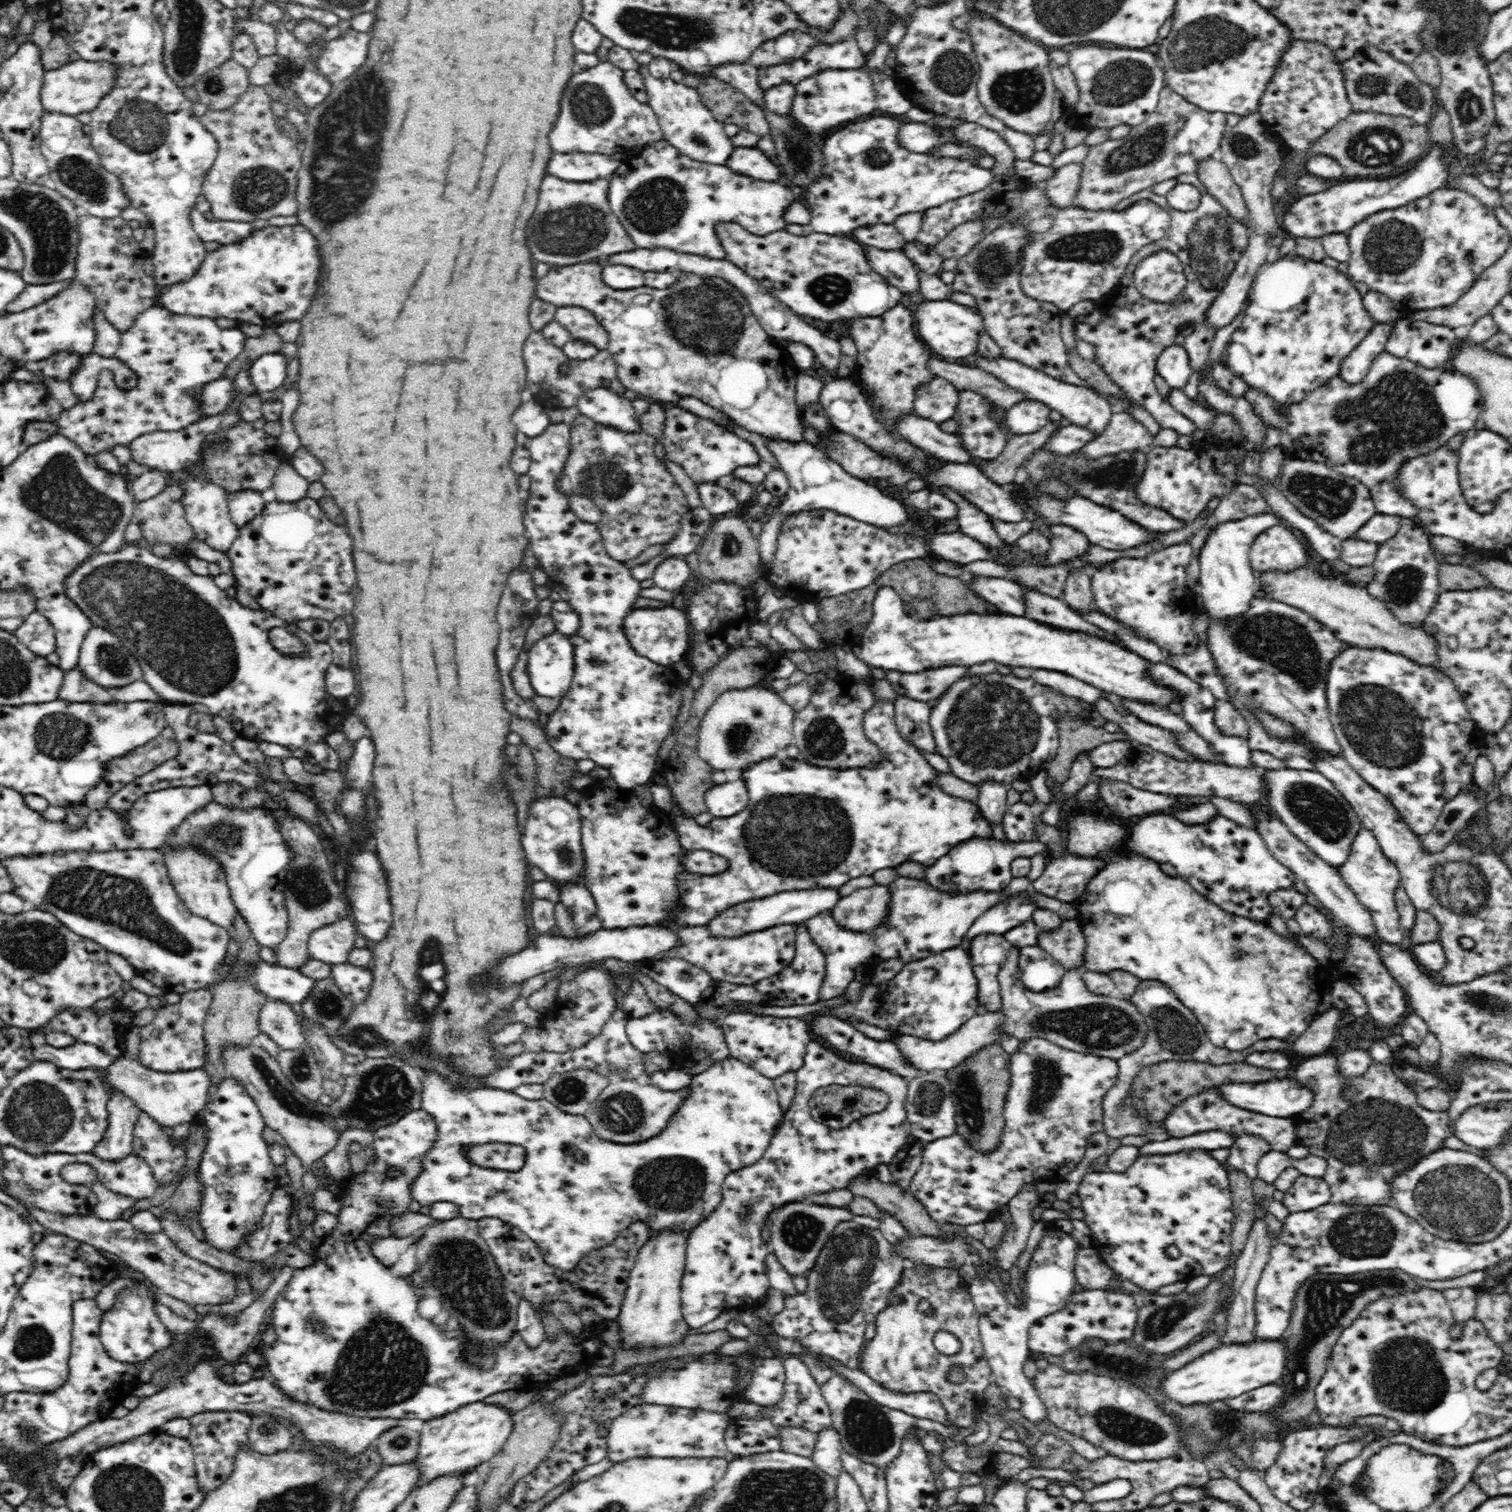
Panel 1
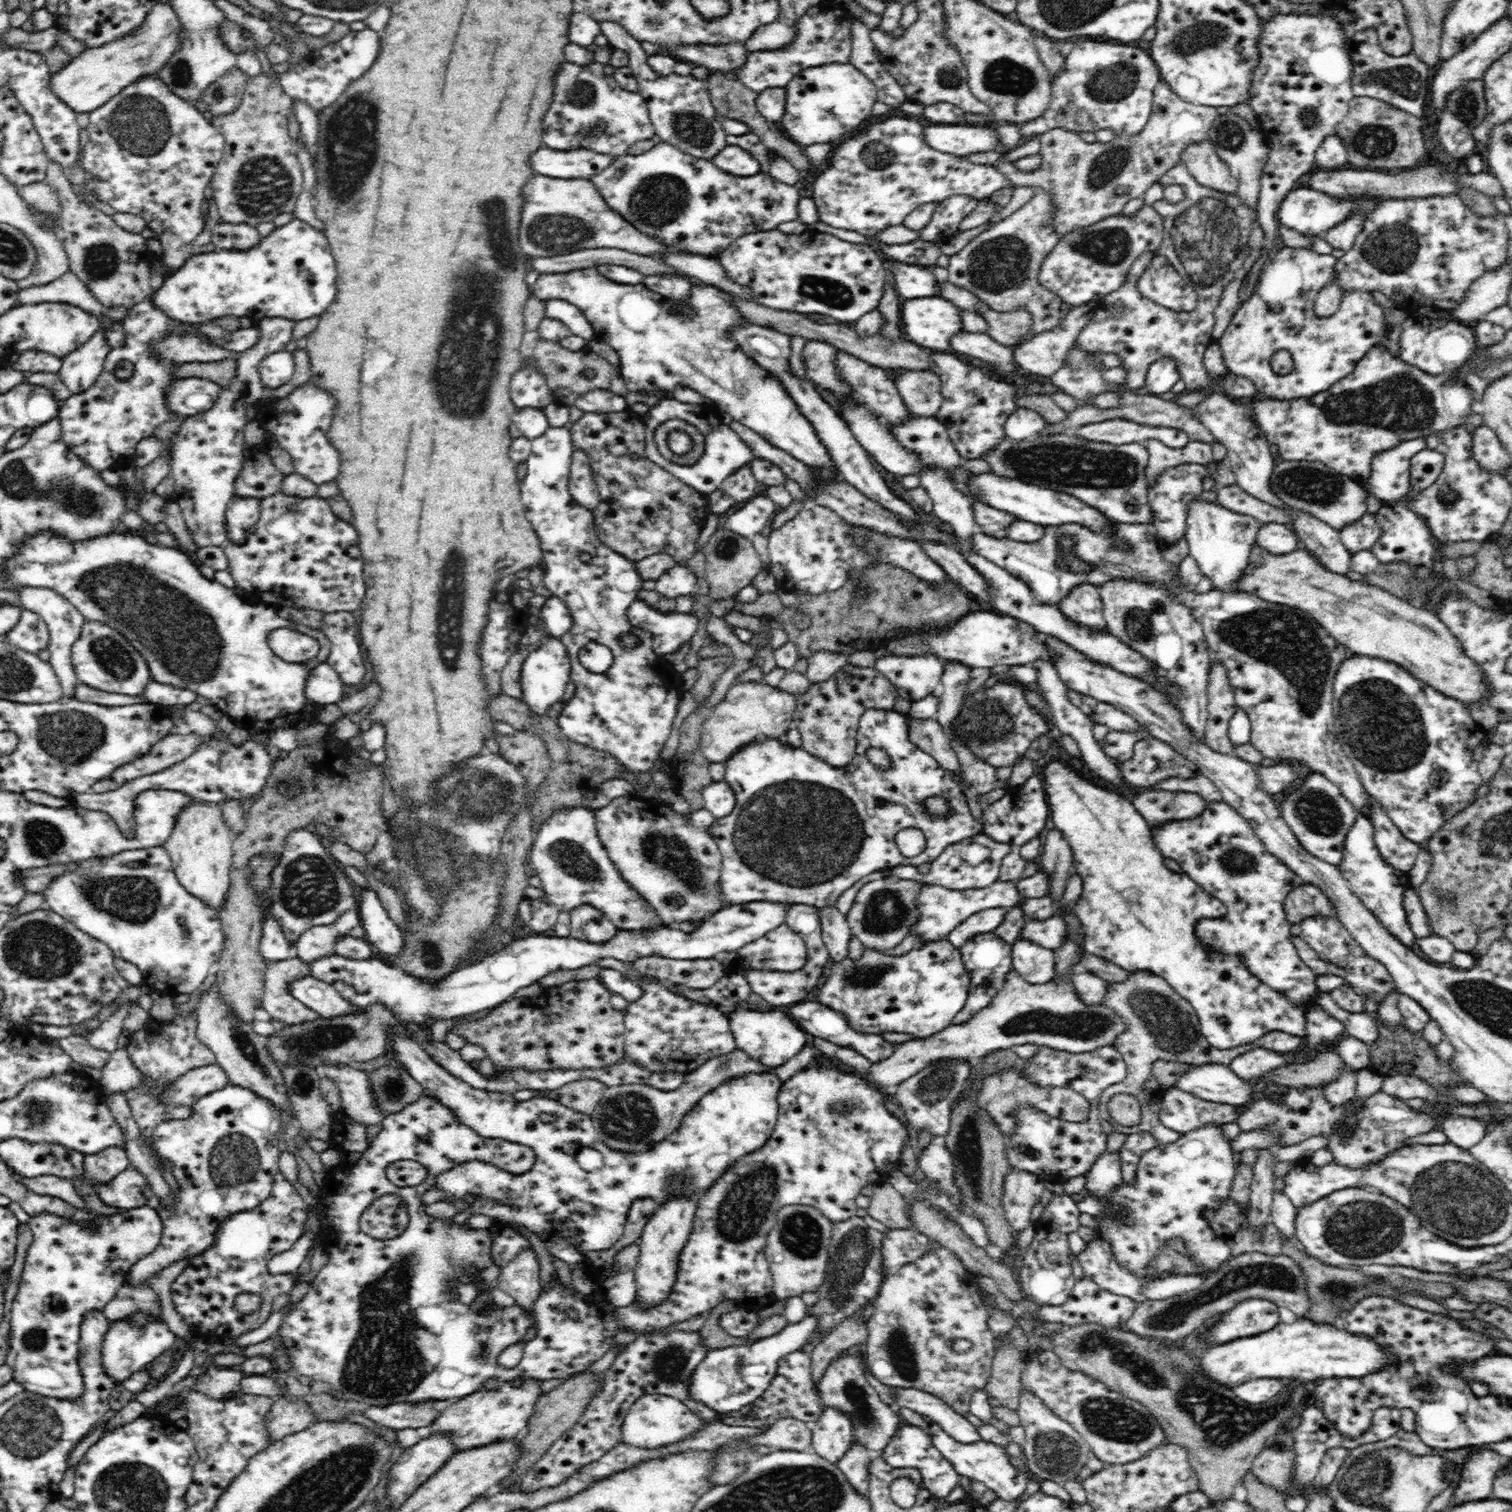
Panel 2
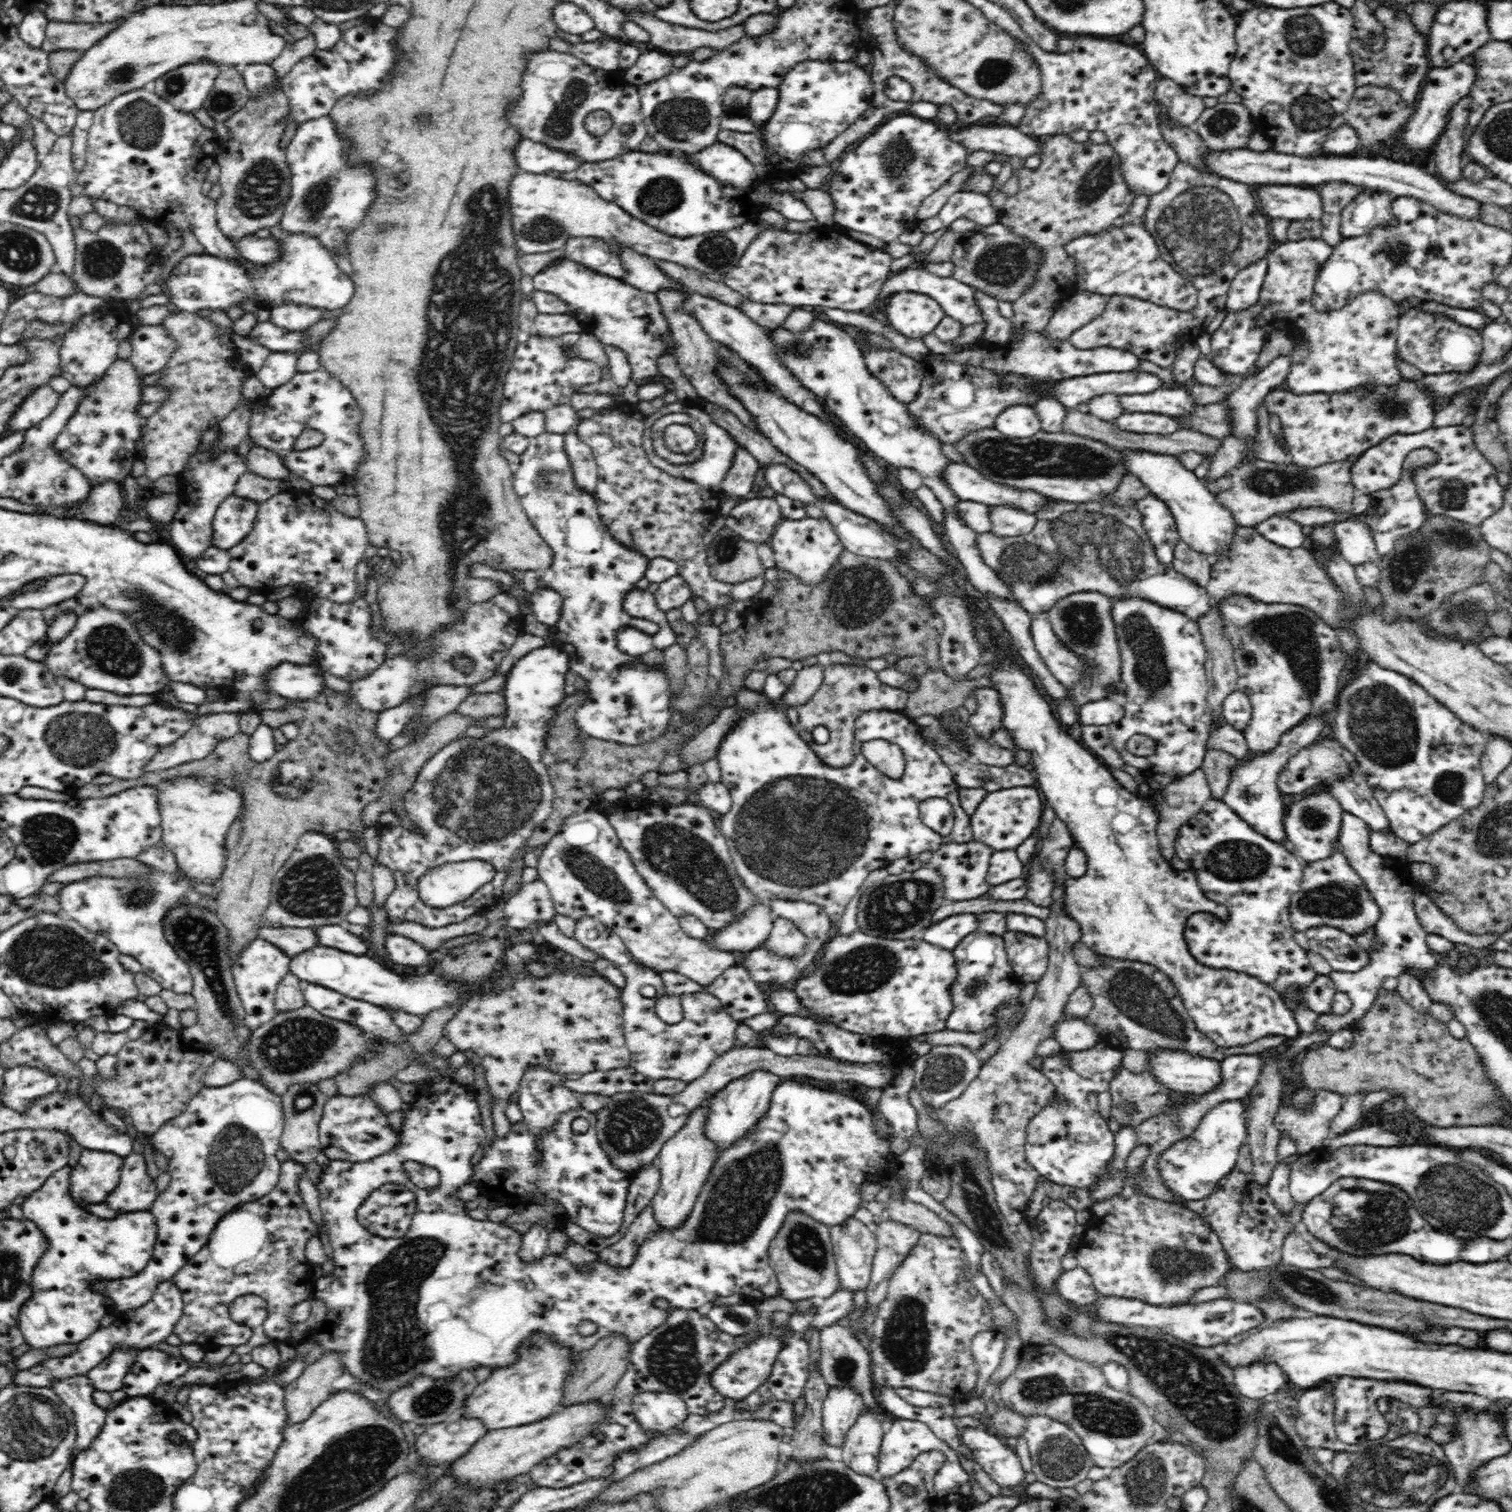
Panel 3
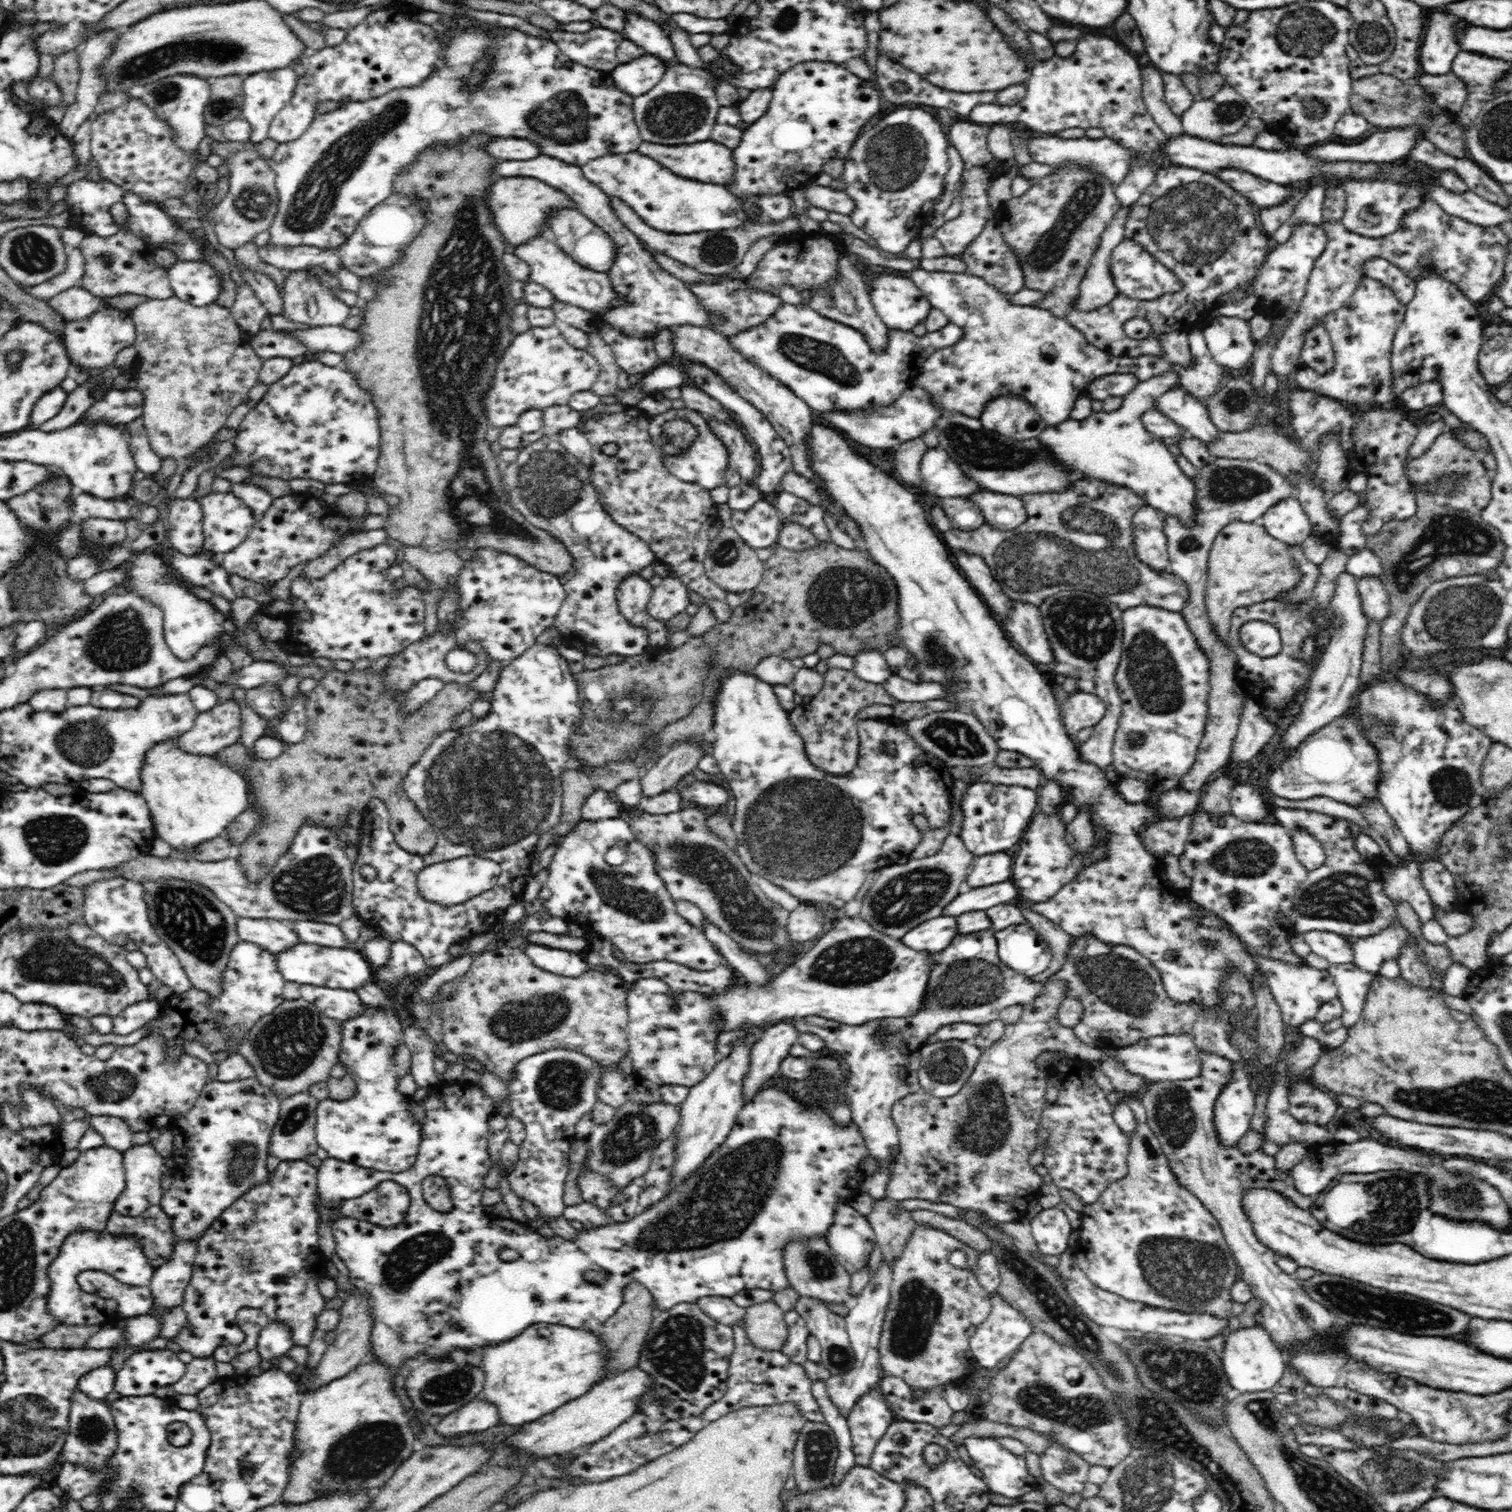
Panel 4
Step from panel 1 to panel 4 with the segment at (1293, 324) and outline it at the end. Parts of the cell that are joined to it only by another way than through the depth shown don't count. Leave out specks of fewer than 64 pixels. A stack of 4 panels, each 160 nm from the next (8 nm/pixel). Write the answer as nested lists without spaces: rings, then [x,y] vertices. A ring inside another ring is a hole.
[[[1298,225],[1292,236],[1285,244],[1278,244],[1266,255],[1257,275],[1253,278],[1253,288],[1259,297],[1259,313],[1274,320],[1281,317],[1284,311],[1288,311],[1293,319],[1301,307],[1302,298],[1306,294],[1309,276],[1316,259],[1324,252],[1328,244],[1325,230],[1322,226]],[[1364,277],[1346,307],[1330,312],[1316,322],[1330,335],[1334,368],[1320,374],[1300,364],[1292,374],[1298,388],[1316,391],[1338,401],[1344,400],[1359,408],[1387,406],[1397,402],[1398,394],[1393,391],[1391,354],[1405,310],[1406,305],[1398,300],[1392,289],[1373,278]],[[1218,316],[1204,330],[1214,360],[1227,371],[1246,367],[1257,347],[1248,320]]]

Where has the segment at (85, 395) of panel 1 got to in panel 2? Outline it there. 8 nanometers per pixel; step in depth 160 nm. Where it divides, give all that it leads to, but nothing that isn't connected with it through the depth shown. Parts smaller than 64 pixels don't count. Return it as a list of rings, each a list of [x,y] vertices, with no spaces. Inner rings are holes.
[[[98,330],[88,342],[63,357],[58,373],[72,395],[88,390],[96,382],[110,349],[104,333]]]

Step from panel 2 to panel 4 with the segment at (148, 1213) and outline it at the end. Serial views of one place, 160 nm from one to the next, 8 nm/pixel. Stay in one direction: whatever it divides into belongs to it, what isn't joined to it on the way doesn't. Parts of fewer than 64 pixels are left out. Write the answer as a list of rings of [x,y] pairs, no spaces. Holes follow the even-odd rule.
[[[74,1230],[70,1232],[58,1250],[58,1256],[48,1266],[50,1294],[46,1311],[54,1317],[56,1326],[94,1326],[104,1324],[105,1317],[116,1313],[116,1301],[88,1294],[80,1288],[77,1276],[84,1271],[102,1271],[128,1286],[150,1284],[155,1268],[144,1254],[143,1246],[133,1234],[112,1234],[109,1230]],[[78,1387],[72,1390],[68,1438],[60,1455],[63,1462],[90,1469],[102,1467],[118,1449],[117,1429],[109,1404],[84,1394]]]

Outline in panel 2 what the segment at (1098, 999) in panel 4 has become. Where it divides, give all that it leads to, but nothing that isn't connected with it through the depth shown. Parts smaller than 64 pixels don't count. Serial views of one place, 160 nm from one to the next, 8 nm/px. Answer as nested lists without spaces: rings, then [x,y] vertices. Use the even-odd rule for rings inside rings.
[[[1136,971],[1129,973],[1128,978],[1122,984],[1110,983],[1108,992],[1103,1002],[1113,1008],[1126,1023],[1126,1030],[1118,1035],[1115,1047],[1121,1054],[1126,1064],[1126,1078],[1118,1084],[1111,1084],[1102,1091],[1099,1098],[1099,1115],[1101,1120],[1109,1122],[1115,1132],[1126,1135],[1146,1132],[1152,1135],[1160,1144],[1172,1144],[1182,1134],[1170,1130],[1160,1122],[1159,1111],[1161,1107],[1162,1092],[1155,1076],[1151,1073],[1153,1063],[1157,1061],[1173,1061],[1186,1063],[1190,1066],[1216,1064],[1226,1066],[1232,1064],[1232,1060],[1241,1056],[1248,1050],[1256,1047],[1282,1053],[1286,1056],[1296,1052],[1303,1043],[1303,1038],[1288,1034],[1288,1032],[1268,1032],[1254,1040],[1250,1044],[1243,1044],[1233,1049],[1220,1050],[1212,1046],[1203,1036],[1199,1018],[1194,1007],[1184,998],[1181,998],[1168,984],[1158,975],[1150,971]],[[1115,1094],[1130,1094],[1140,1101],[1142,1118],[1140,1124],[1134,1126],[1122,1126],[1116,1124],[1110,1116],[1107,1104]]]

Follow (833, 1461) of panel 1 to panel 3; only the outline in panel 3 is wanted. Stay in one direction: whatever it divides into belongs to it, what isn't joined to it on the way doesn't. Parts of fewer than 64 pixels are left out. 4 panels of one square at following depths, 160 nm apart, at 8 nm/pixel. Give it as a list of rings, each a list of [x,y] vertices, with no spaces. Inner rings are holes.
[[[829,1387],[822,1410],[825,1444],[828,1447],[842,1448],[848,1430],[864,1411],[862,1397],[858,1393],[854,1393],[852,1389]]]

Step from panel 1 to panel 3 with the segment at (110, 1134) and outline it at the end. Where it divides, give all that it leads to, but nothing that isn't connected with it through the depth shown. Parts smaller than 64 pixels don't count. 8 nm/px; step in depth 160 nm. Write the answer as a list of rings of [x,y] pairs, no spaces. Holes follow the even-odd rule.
[[[84,1149],[76,1167],[70,1175],[70,1196],[79,1207],[105,1203],[106,1196],[116,1188],[123,1167],[123,1157],[106,1151],[91,1151]]]

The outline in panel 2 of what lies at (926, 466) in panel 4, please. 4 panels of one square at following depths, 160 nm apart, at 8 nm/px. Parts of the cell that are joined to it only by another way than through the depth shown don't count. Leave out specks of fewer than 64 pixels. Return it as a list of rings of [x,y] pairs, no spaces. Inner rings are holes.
[[[993,474],[974,475],[972,487],[980,493],[983,502],[994,509],[1012,514],[1016,519],[1033,523],[1042,527],[1062,526],[1064,524],[1078,524],[1081,530],[1092,531],[1096,535],[1110,538],[1117,535],[1118,523],[1108,519],[1106,515],[1086,502],[1070,496],[1070,494],[1060,493],[1056,490],[1035,486]]]

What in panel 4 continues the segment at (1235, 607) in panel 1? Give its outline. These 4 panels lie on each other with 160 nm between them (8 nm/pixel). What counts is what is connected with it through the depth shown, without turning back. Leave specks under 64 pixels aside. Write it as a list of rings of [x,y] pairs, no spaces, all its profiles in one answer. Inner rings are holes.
[[[1166,370],[1158,376],[1140,381],[1126,396],[1123,396],[1122,406],[1118,410],[1109,413],[1104,411],[1092,412],[1085,419],[1066,419],[1055,427],[1046,427],[1039,434],[1039,440],[1046,447],[1052,448],[1054,456],[1058,458],[1058,463],[1068,466],[1070,471],[1082,472],[1084,476],[1092,476],[1092,478],[1100,479],[1100,481],[1126,486],[1142,497],[1146,505],[1156,508],[1164,515],[1176,518],[1185,528],[1194,528],[1194,526],[1198,526],[1198,505],[1195,502],[1198,489],[1194,485],[1194,480],[1184,474],[1176,458],[1168,451],[1168,446],[1151,432],[1146,431],[1142,421],[1140,421],[1142,414],[1146,410],[1152,409],[1154,400],[1163,392],[1178,386],[1180,380],[1181,376],[1178,372]]]

